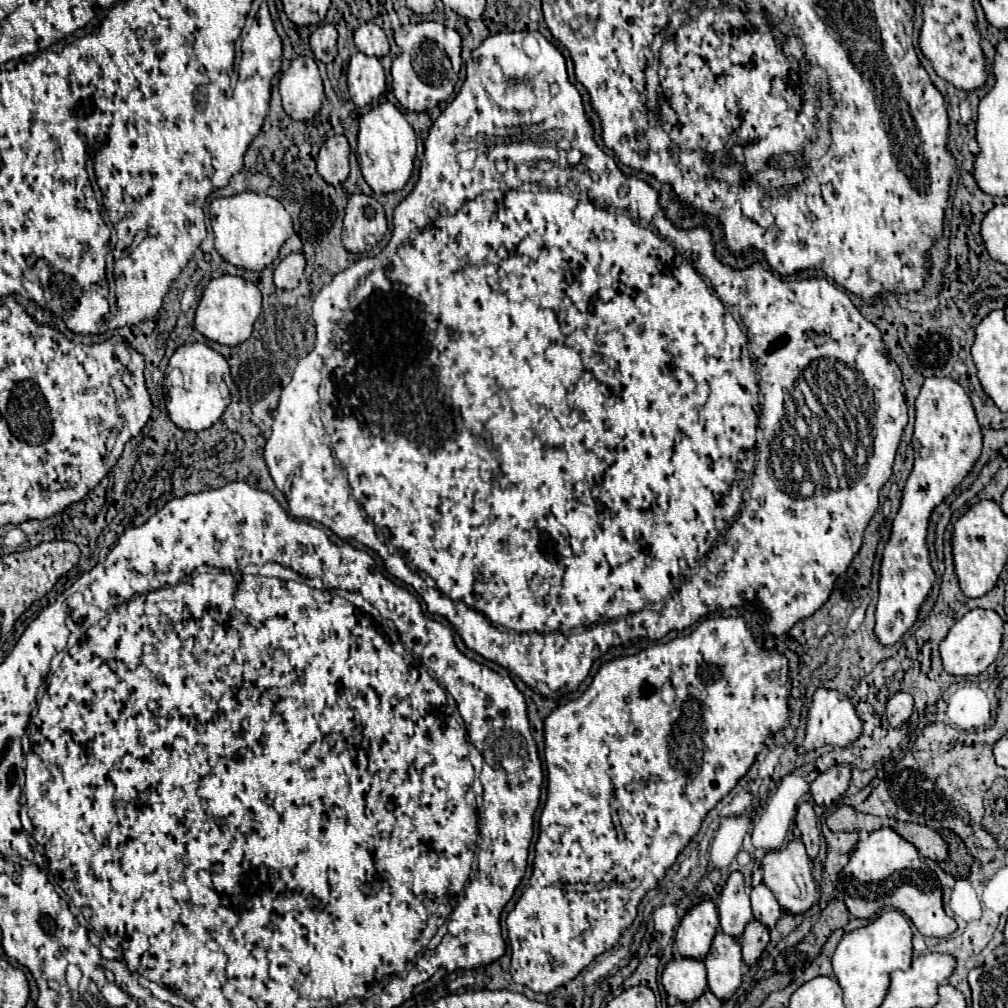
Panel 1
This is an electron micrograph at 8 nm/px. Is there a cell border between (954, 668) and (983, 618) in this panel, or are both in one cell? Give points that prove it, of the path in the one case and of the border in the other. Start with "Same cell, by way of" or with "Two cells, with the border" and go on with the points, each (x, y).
Same cell, by way of (965, 665)

